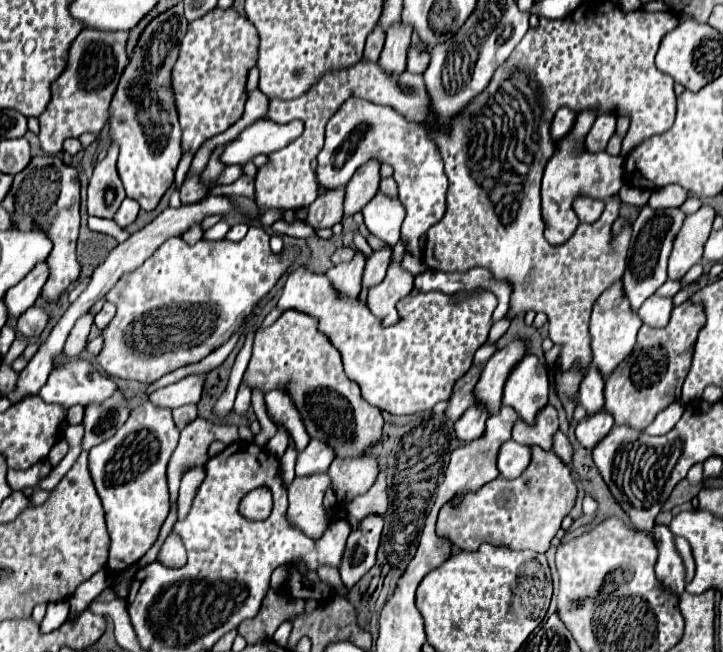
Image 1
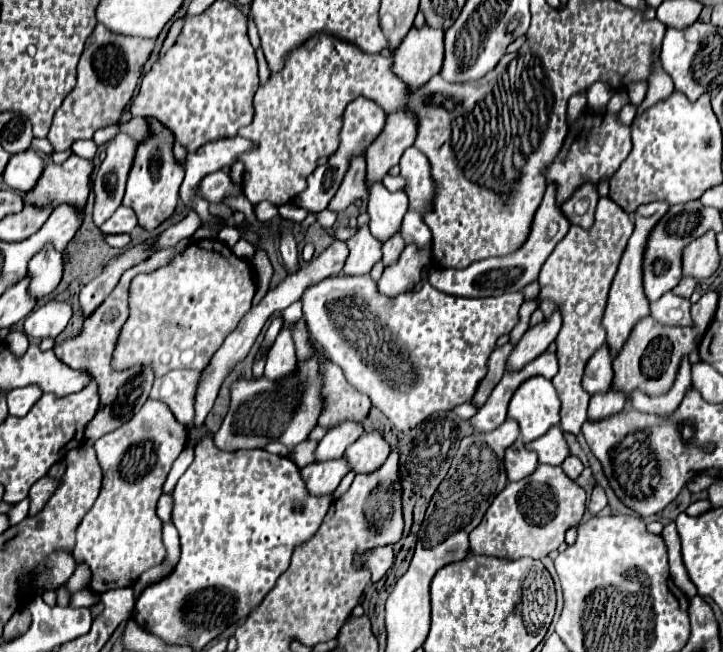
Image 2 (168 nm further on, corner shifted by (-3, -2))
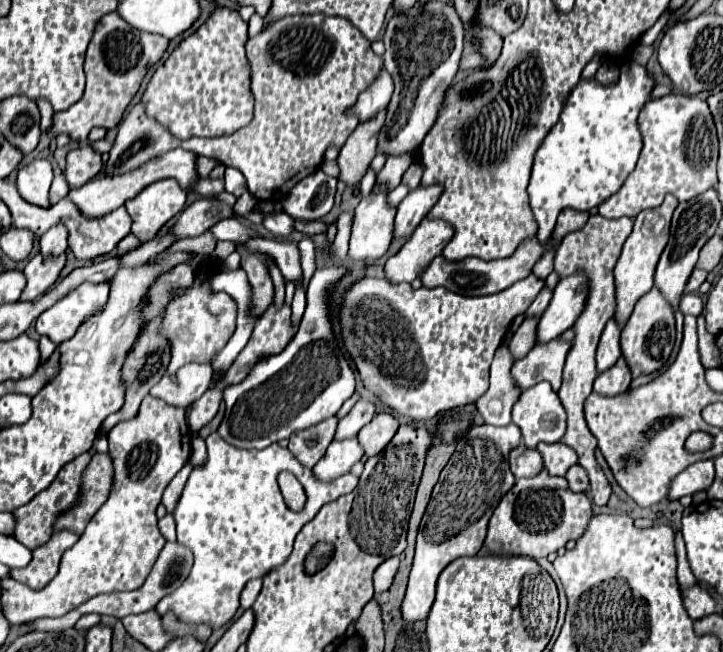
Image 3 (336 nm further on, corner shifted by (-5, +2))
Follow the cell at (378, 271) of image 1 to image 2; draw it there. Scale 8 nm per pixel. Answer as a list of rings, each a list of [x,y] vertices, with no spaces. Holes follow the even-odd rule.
[[[395,233],[387,243],[383,243],[383,259],[381,259],[383,265],[385,265],[385,267],[393,265],[393,263],[399,259],[399,255],[401,255],[403,249],[405,249],[405,243],[403,243],[401,235]]]

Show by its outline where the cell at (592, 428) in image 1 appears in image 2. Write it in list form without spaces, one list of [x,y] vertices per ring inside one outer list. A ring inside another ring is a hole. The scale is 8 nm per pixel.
[[[609,389],[603,395],[593,395],[589,403],[589,421],[607,419],[609,415],[621,413],[625,409],[625,395]]]

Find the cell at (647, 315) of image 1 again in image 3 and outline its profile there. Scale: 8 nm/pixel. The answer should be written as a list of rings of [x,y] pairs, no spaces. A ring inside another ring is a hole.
[[[689,293],[689,295],[683,295],[683,297],[681,297],[681,305],[679,305],[679,309],[681,309],[683,315],[699,317],[701,311],[703,311],[703,301],[701,301],[699,295]]]

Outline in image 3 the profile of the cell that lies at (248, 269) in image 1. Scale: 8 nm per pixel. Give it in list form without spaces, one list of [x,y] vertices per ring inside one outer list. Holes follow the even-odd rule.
[[[203,267],[195,275],[193,287],[183,297],[175,297],[163,315],[161,333],[171,341],[171,363],[169,373],[173,375],[185,363],[209,363],[211,357],[227,343],[235,329],[235,303],[225,293],[209,291],[209,273],[213,267]]]

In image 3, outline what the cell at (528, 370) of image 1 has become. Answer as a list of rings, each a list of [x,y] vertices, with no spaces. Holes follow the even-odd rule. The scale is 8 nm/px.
[[[547,381],[523,391],[513,407],[513,423],[521,429],[523,443],[529,449],[535,449],[537,443],[559,443],[563,439],[565,411]]]

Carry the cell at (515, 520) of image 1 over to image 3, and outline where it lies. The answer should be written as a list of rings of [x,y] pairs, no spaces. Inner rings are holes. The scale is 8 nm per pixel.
[[[545,469],[531,479],[517,479],[513,489],[501,499],[491,515],[485,547],[495,555],[527,555],[533,559],[547,557],[565,547],[567,541],[577,541],[593,517],[591,501],[585,493],[573,493],[565,477],[551,477]]]

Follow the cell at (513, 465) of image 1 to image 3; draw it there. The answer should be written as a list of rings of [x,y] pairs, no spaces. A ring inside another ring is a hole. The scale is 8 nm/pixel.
[[[519,445],[517,449],[511,451],[509,463],[511,463],[511,471],[513,471],[513,475],[517,479],[521,479],[521,477],[535,477],[543,469],[543,459],[541,459],[539,451],[527,449],[523,445]]]

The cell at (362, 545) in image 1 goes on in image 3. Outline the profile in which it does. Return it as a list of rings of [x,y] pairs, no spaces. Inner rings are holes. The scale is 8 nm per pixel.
[[[391,557],[387,559],[385,563],[381,563],[373,575],[373,581],[375,581],[375,593],[383,593],[391,587],[393,583],[393,577],[399,569],[399,557]]]

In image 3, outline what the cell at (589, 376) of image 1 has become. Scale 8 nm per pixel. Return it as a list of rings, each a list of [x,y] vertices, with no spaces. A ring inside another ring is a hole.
[[[611,317],[603,329],[603,335],[601,335],[601,341],[597,347],[597,371],[599,373],[603,373],[611,365],[615,365],[615,361],[621,357],[619,335],[621,335],[621,327]]]

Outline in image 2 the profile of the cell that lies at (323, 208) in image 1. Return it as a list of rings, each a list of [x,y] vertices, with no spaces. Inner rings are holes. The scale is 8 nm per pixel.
[[[355,157],[351,161],[351,167],[339,187],[339,191],[335,193],[335,197],[331,199],[329,207],[335,213],[343,213],[355,199],[365,199],[367,189],[365,189],[365,157]]]

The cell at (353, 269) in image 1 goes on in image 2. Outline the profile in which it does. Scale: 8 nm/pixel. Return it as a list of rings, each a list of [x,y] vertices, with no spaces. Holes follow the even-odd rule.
[[[359,227],[357,235],[347,239],[349,257],[345,261],[345,275],[369,275],[371,267],[381,259],[381,243],[369,233],[369,227]]]

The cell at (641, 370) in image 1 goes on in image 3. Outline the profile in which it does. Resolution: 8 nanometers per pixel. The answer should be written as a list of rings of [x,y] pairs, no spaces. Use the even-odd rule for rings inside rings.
[[[653,287],[649,293],[645,293],[637,301],[637,305],[621,333],[621,351],[623,351],[623,357],[625,357],[633,377],[647,375],[647,373],[653,373],[659,367],[663,367],[673,351],[673,343],[675,343],[673,308],[667,299],[663,299],[661,291],[657,287]]]

